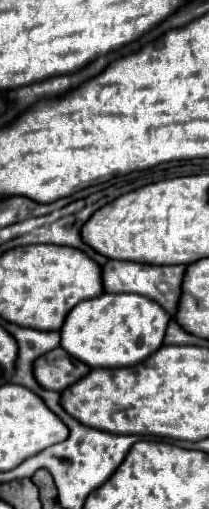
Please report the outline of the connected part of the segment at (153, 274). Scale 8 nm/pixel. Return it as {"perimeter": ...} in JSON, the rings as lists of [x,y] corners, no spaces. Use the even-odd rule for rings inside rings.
{"perimeter":[[[109,261],[103,265],[103,289],[105,293],[137,293],[159,303],[171,317],[177,315],[181,301],[181,287],[187,265],[147,265],[135,261]]]}

